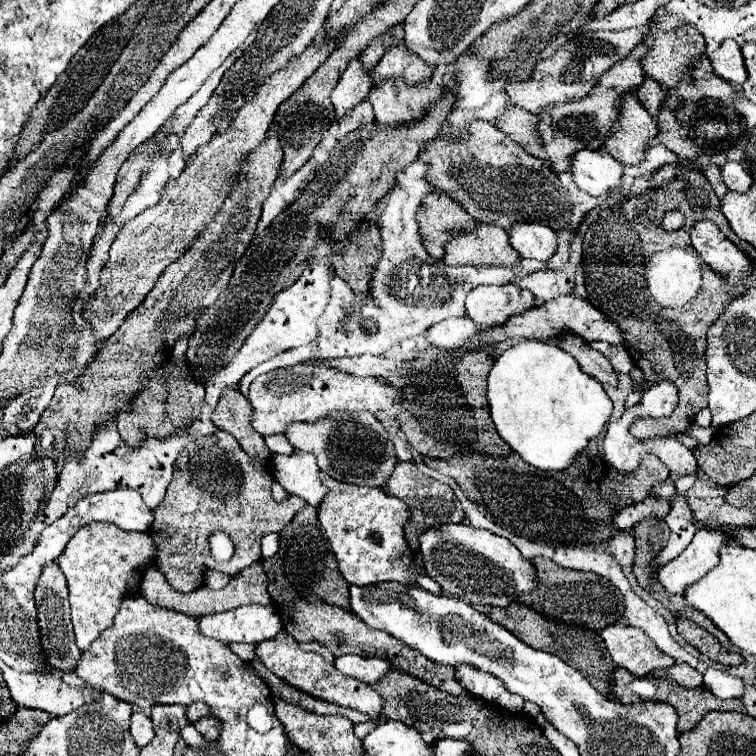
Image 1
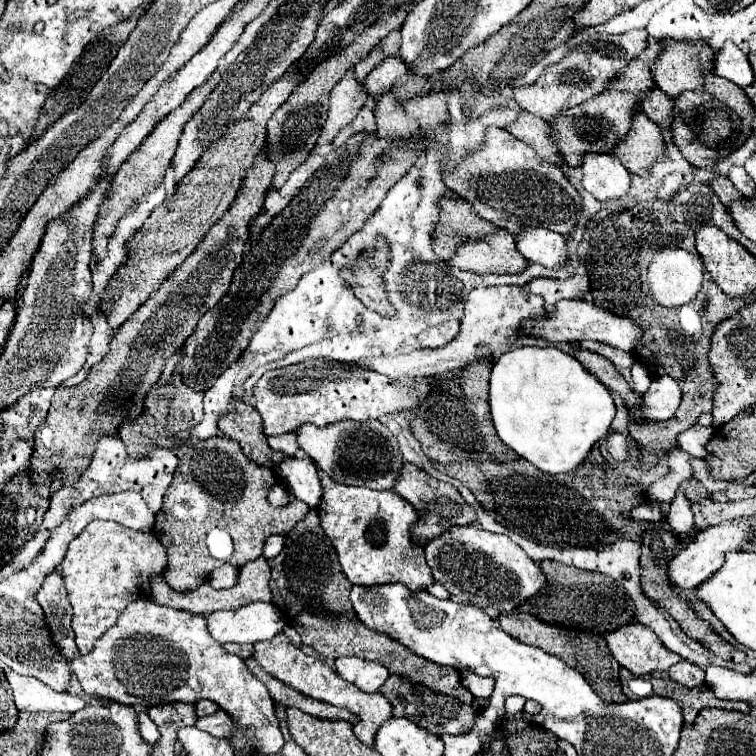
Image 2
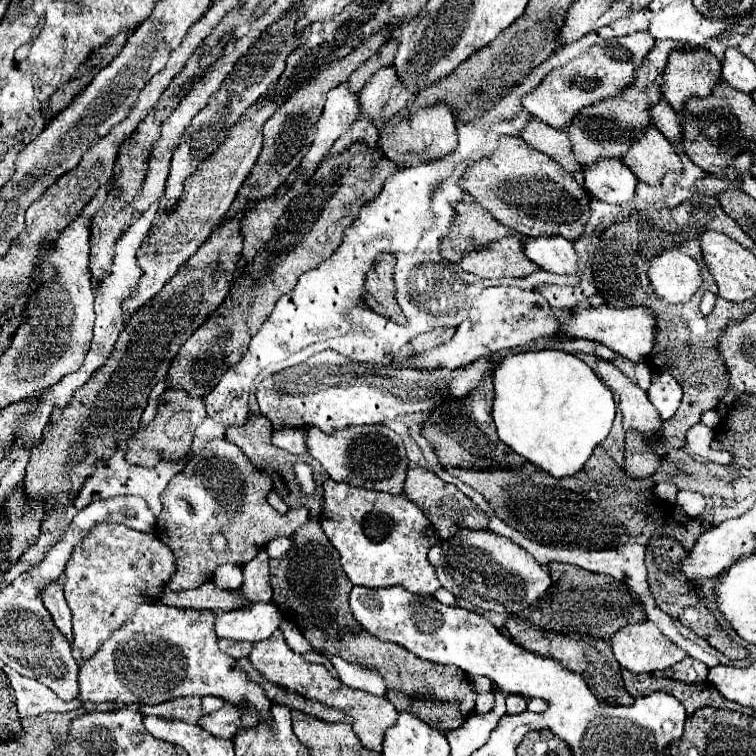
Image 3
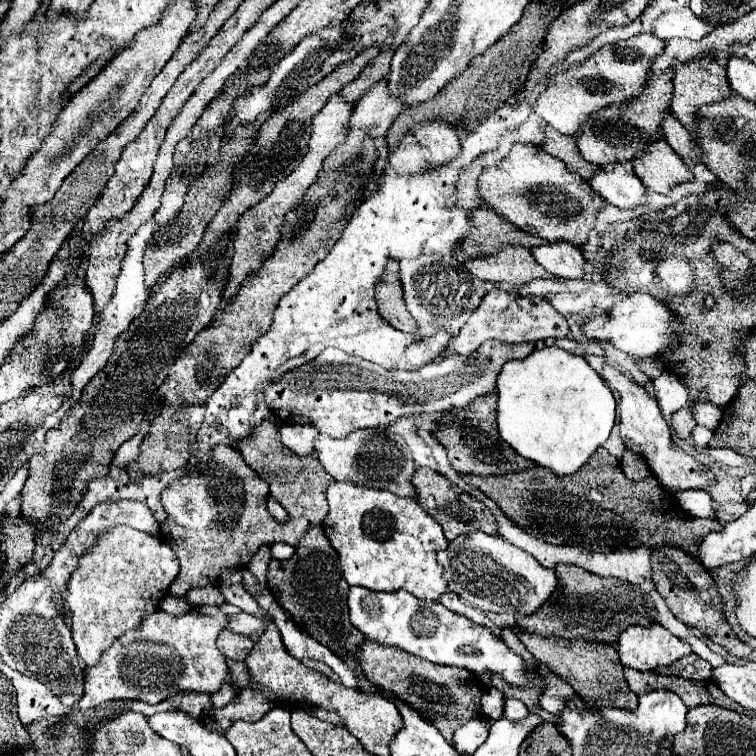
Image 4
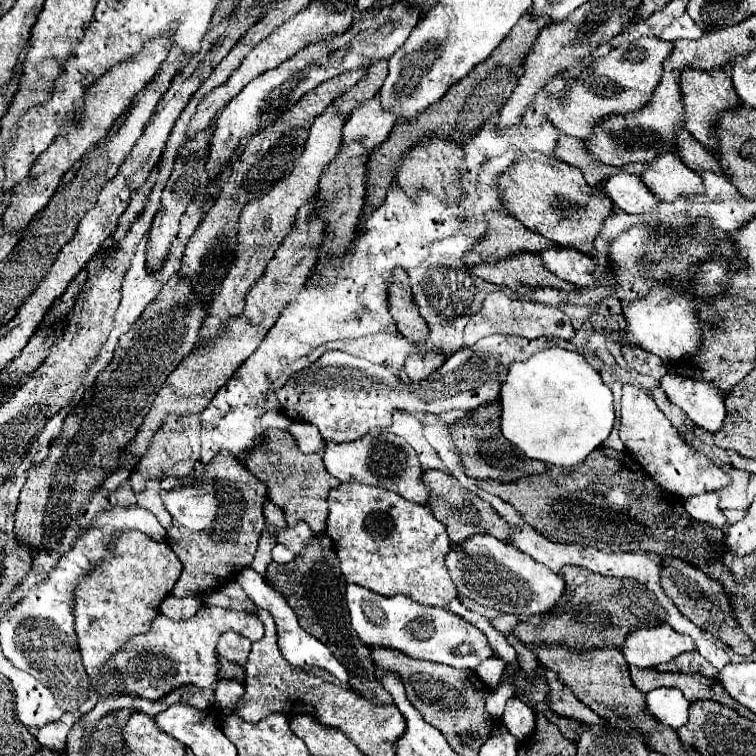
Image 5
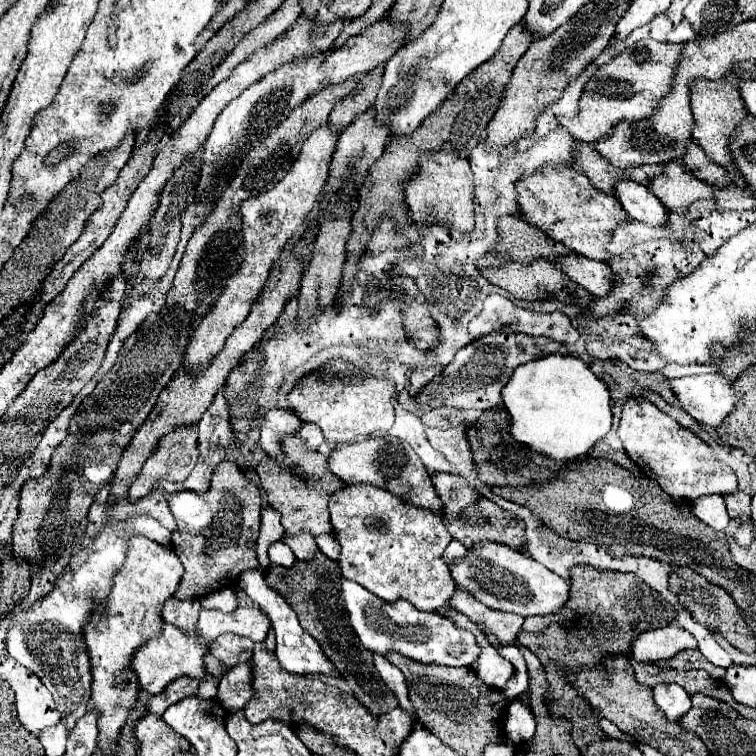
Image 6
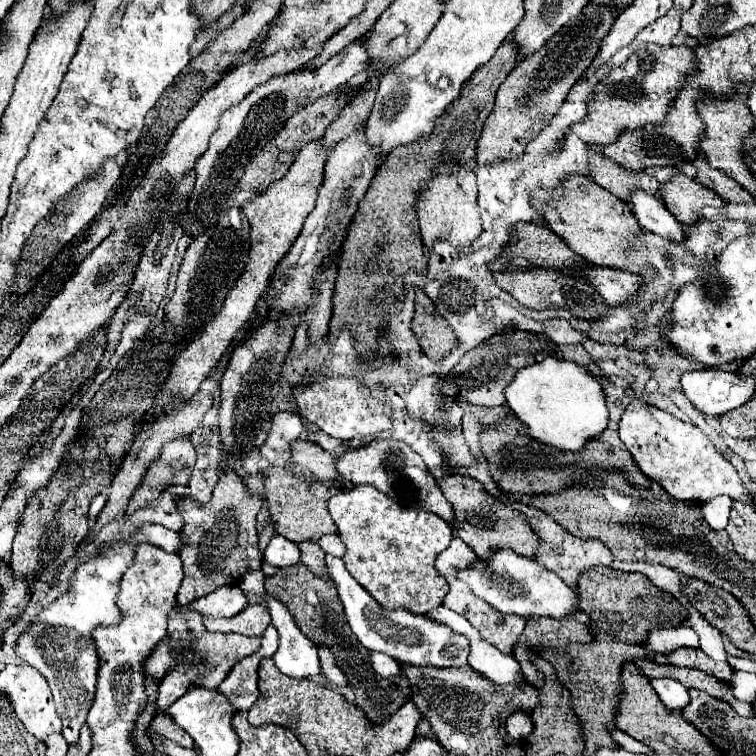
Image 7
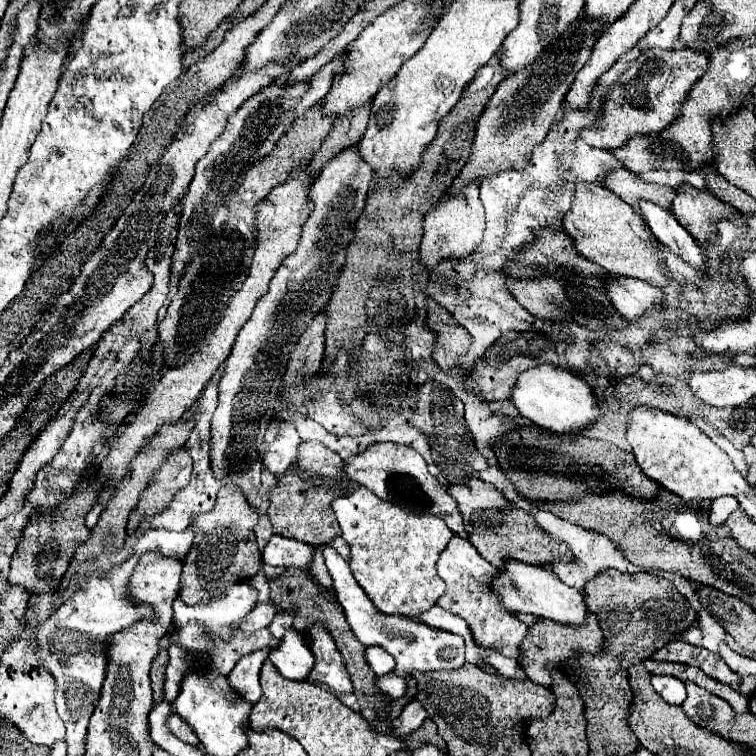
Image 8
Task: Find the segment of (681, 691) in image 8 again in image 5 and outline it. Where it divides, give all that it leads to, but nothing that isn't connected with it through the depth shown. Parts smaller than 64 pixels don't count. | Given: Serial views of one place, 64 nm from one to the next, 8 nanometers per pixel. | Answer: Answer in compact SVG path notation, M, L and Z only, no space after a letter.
M658 688L646 694L646 712L664 726L678 730L688 720L688 700L674 688Z

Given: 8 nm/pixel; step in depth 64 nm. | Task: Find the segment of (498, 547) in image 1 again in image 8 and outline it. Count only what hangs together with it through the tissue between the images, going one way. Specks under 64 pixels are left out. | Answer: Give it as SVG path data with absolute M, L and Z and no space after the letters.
M510 558L504 564L504 572L492 578L490 588L494 590L494 594L498 594L502 608L512 614L524 612L524 614L532 614L538 618L556 620L560 624L580 624L584 622L584 616L588 614L588 610L584 608L584 598L582 598L584 594L564 584L546 566L534 566L534 564L526 564L526 562L518 562Z

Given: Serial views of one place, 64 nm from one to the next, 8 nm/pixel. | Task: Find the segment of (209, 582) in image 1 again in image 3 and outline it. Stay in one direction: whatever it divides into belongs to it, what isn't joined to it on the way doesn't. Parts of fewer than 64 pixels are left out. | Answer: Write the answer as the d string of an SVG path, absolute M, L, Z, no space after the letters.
M222 564L220 568L214 570L212 584L216 588L236 590L236 588L240 588L240 582L242 582L242 570L238 566L234 566L234 564Z

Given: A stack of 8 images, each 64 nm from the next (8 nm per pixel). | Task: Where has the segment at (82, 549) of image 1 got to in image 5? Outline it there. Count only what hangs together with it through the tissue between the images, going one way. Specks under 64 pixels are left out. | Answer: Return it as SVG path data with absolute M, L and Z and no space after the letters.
M126 530L120 532L112 538L112 552L114 558L98 564L90 576L84 576L74 592L74 628L76 628L76 638L78 638L78 650L82 654L84 668L92 680L100 676L100 664L120 648L120 644L134 634L148 632L148 620L156 616L160 602L170 594L172 586L176 584L182 564L178 556L168 548L164 542L156 542L150 536L138 532L138 530Z

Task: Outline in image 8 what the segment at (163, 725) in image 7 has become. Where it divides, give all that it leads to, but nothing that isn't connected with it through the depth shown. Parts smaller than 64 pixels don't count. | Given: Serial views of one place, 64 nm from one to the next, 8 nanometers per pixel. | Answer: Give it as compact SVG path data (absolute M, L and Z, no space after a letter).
M176 714L168 716L166 724L170 726L170 732L172 732L176 738L180 738L182 742L186 742L186 744L190 744L190 746L198 746L196 736L192 736L192 730L188 728L188 724L184 724L184 720L180 720L180 716L176 716Z

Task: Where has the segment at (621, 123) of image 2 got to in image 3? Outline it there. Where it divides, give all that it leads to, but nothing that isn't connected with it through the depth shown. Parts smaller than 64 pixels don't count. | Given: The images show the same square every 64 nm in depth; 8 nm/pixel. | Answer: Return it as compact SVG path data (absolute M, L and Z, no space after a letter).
M656 40L652 52L648 52L642 66L636 70L632 84L624 88L624 92L612 98L604 98L592 106L586 106L574 116L574 120L564 128L564 132L568 134L574 158L582 166L592 164L592 160L598 160L600 156L620 158L624 154L624 148L628 148L628 144L636 140L636 136L640 136L640 124L650 124L648 110L662 96L660 68L664 68L664 60L668 60L668 52L672 52L674 48L684 48L684 46L688 44L682 44L678 40Z

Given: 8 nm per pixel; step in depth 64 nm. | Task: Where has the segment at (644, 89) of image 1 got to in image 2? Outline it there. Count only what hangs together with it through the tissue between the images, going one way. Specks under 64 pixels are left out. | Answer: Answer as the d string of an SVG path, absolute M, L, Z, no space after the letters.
M652 86L652 92L648 92L642 98L642 110L650 120L656 120L664 132L670 132L670 122L672 122L672 106L674 102L664 96L664 92L658 86Z

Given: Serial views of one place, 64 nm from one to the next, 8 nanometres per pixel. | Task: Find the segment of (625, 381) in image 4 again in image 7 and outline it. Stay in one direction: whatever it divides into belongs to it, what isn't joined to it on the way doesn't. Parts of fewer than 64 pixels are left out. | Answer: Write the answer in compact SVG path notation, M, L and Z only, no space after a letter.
M632 400L626 406L618 434L638 468L676 500L704 502L720 494L736 500L748 498L736 468L728 460L724 460L724 456L708 442L702 430L692 424L684 424L682 420L644 400Z

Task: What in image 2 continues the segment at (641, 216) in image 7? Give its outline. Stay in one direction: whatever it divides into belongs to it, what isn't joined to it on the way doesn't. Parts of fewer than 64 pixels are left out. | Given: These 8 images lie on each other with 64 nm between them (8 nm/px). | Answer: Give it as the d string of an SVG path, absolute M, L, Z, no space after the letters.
M588 152L582 156L582 186L598 200L612 200L626 196L630 186L630 172L608 152Z

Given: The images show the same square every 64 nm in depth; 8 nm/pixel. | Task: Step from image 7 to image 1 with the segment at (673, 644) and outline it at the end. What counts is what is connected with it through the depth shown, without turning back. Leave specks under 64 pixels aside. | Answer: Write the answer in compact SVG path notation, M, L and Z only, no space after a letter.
M614 624L604 628L600 636L614 664L626 668L638 678L674 664L670 656L664 656L656 646L652 646L652 640L648 640L648 636L636 628Z

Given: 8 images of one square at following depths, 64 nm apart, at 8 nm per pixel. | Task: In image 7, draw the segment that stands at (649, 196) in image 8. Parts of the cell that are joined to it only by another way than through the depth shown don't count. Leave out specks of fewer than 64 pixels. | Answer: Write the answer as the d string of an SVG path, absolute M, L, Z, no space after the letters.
M588 150L588 162L590 178L620 200L624 200L624 192L628 192L628 188L644 188L646 192L652 192L656 196L658 180L648 176L644 170L624 170L618 164L612 164L612 160L608 160L604 154L598 154L594 150Z

